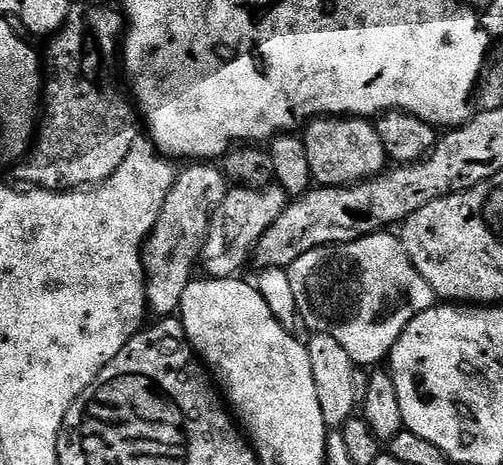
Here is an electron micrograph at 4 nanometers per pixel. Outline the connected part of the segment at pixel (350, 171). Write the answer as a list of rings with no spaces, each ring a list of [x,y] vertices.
[[[326,116],[312,119],[304,127],[303,141],[307,150],[312,181],[317,186],[352,186],[354,182],[366,182],[369,178],[376,178],[387,166],[383,140],[379,140],[376,125],[367,118]]]

